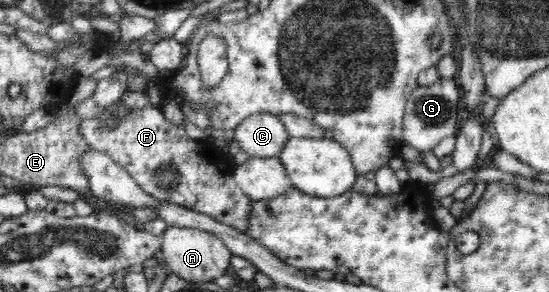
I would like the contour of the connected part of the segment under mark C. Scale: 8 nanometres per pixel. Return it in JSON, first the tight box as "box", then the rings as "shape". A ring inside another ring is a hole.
{"box":[234,112,290,157],"shape":[[[261,112],[244,119],[234,129],[234,139],[248,157],[276,156],[290,136],[278,114]]]}

